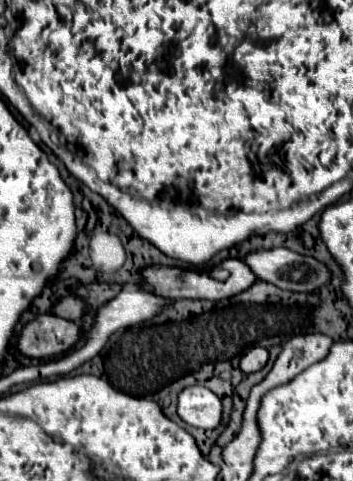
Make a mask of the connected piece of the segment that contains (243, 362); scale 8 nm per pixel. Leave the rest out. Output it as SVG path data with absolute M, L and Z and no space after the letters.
M254 347L240 359L240 371L244 375L254 373L254 371L262 369L266 365L266 361L268 361L268 351L262 349L262 347Z

